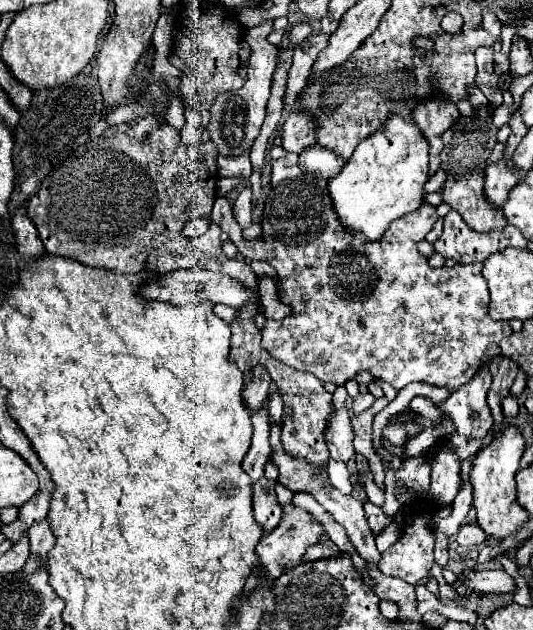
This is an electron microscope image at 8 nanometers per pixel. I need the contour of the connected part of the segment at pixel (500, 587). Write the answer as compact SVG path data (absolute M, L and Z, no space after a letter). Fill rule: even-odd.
M466 571L458 583L478 593L514 593L514 581L506 571Z

